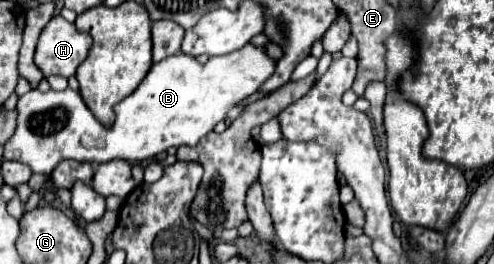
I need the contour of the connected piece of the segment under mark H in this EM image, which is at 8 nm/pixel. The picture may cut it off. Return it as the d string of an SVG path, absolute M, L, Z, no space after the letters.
M54 16L40 36L34 60L44 76L60 74L64 78L70 78L84 62L90 46L90 34L78 32L76 26L68 20L64 20L62 16Z

